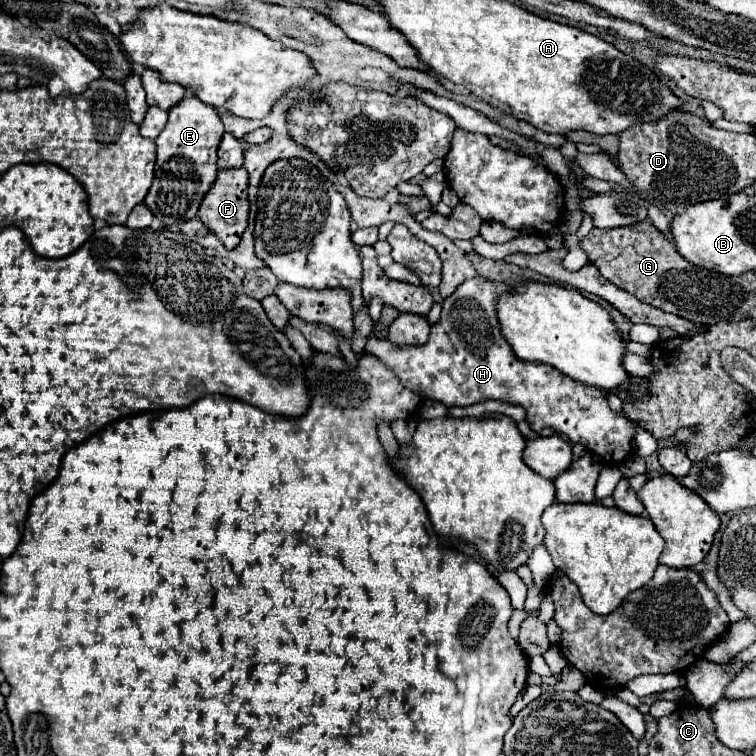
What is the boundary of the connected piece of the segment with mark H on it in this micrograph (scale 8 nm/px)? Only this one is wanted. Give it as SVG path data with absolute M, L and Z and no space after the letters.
M484 278L466 280L444 300L442 318L432 326L430 338L424 346L406 346L400 350L394 348L390 340L370 334L366 350L390 366L402 384L422 398L438 400L448 408L464 408L484 400L522 406L526 410L526 422L534 432L550 426L572 442L594 452L594 456L604 464L622 464L632 454L632 422L614 414L600 390L590 390L590 386L566 378L558 374L558 370L550 370L549 365L516 358L510 344L500 334L494 310L494 302L506 288L504 282Z

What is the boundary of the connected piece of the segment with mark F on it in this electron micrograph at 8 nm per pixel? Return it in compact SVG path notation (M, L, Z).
M244 168L236 170L220 170L216 182L212 184L212 190L204 196L198 218L208 226L208 230L222 240L226 250L232 250L238 246L246 226L248 226L248 212L250 212L250 202L248 202L248 172Z

